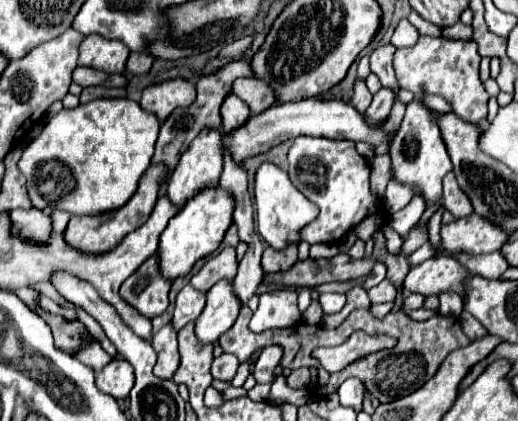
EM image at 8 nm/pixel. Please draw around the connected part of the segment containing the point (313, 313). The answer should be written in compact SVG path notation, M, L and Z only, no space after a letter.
M318 300L312 301L310 306L302 313L302 320L309 325L319 324L323 311Z

